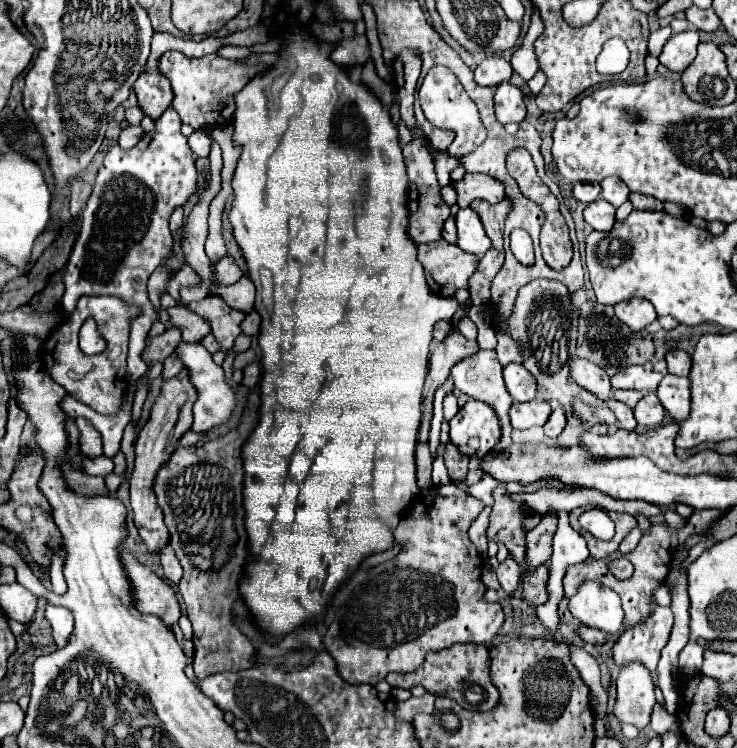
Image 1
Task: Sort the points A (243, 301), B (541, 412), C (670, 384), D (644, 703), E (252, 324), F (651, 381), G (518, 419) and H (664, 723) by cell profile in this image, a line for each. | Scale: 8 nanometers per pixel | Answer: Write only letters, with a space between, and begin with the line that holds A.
A
B G
C
D
E
F
H

